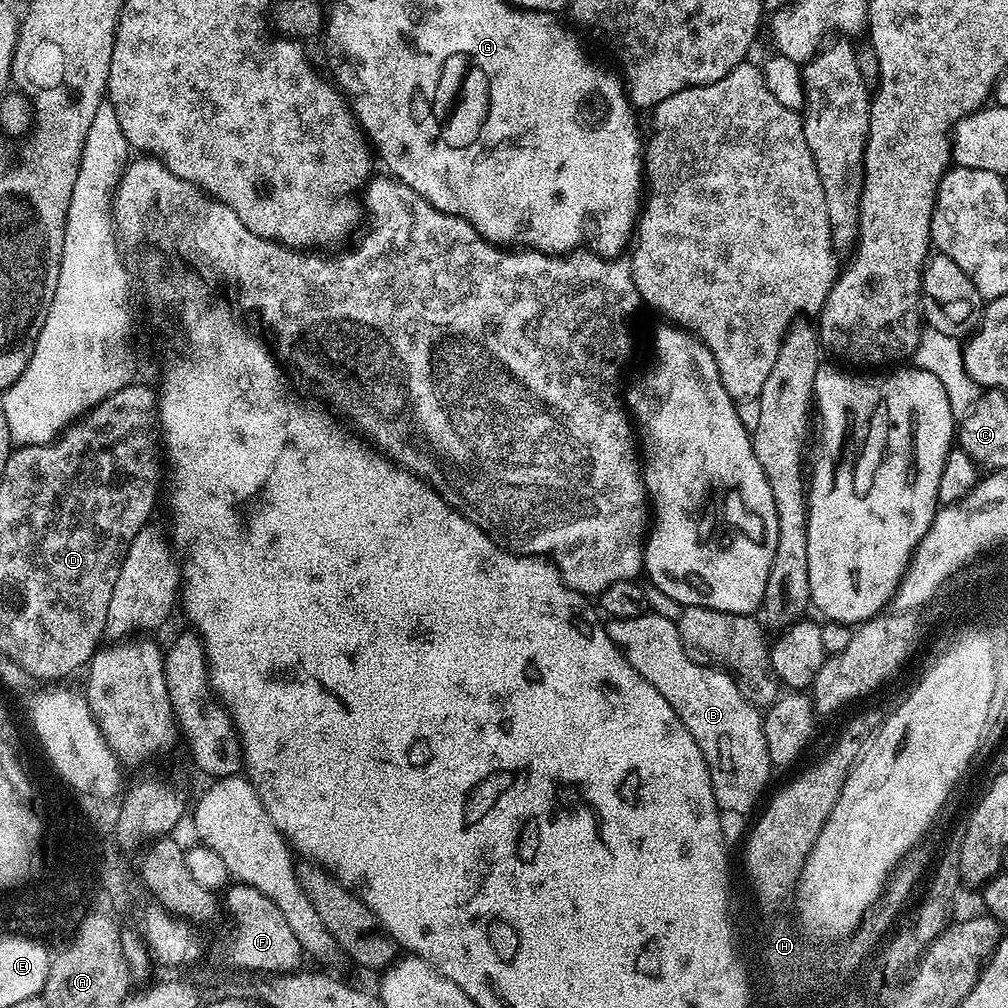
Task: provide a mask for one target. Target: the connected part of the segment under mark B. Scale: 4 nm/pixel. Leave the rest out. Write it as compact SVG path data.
M645 614L629 620L609 619L606 627L610 638L624 653L630 666L634 666L634 670L638 670L638 674L642 674L642 678L646 678L646 682L650 682L650 686L654 686L654 690L658 690L658 694L662 694L662 698L670 702L677 720L684 723L686 730L690 730L694 742L698 742L698 750L702 758L706 758L716 805L725 812L751 813L751 808L756 803L757 805L761 803L760 795L763 794L772 772L774 773L772 759L766 750L761 709L751 704L740 693L738 686L734 686L727 672L707 668L689 658L680 641L675 620L667 620L655 614Z

